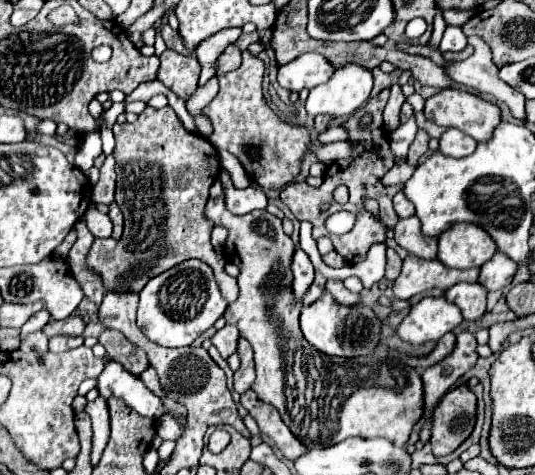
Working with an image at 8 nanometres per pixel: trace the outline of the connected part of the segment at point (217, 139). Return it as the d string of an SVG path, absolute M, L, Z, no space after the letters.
M248 50L242 52L240 68L226 74L218 74L220 90L216 98L204 108L204 116L210 118L214 128L210 142L218 150L224 148L234 154L244 166L246 174L264 190L280 190L286 184L294 182L294 178L300 174L300 166L306 152L312 152L326 166L350 156L348 142L332 142L316 148L312 146L310 130L306 126L290 126L282 122L262 96L262 76L262 60L252 56Z

